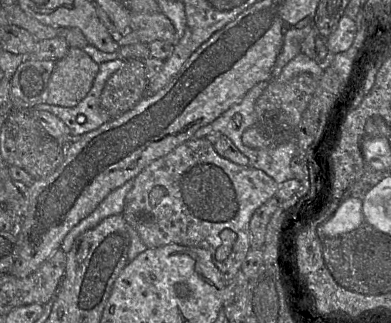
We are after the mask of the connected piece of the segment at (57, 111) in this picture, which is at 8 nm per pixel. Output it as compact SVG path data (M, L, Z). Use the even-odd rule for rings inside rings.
M122 59L99 64L99 72L94 79L92 88L75 107L69 108L43 103L19 111L28 113L34 110L48 111L68 126L73 138L79 138L113 120L101 107L101 93L107 79L119 70L123 64L124 60Z

